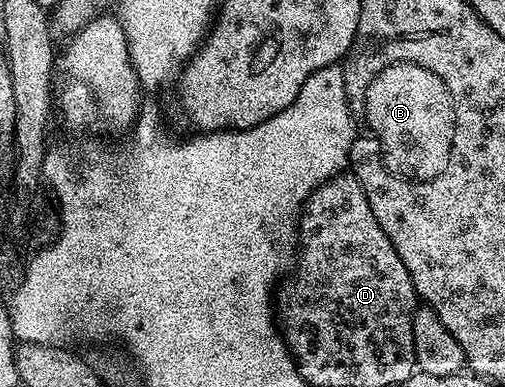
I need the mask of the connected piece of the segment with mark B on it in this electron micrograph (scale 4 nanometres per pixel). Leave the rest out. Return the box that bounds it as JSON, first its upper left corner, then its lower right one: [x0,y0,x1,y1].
[363,62,454,181]

